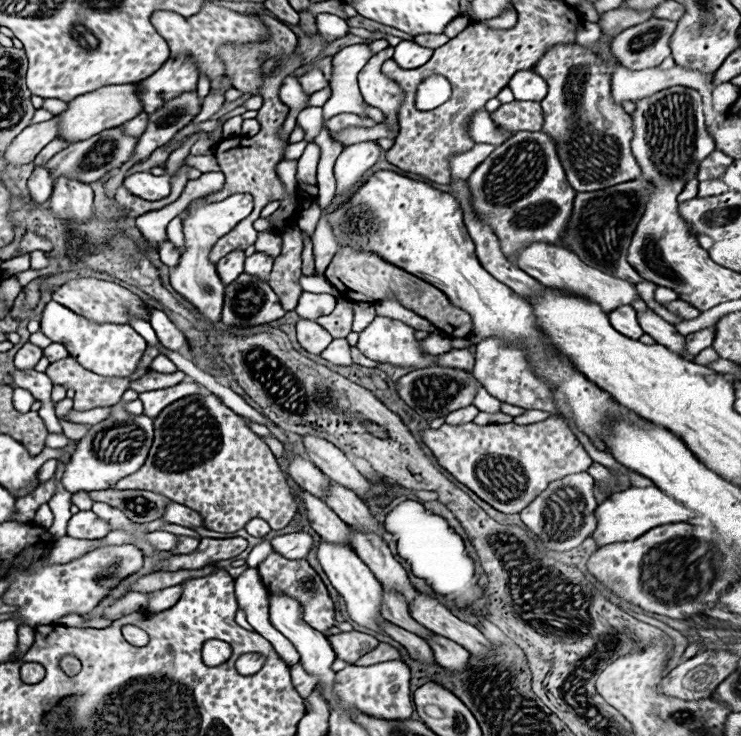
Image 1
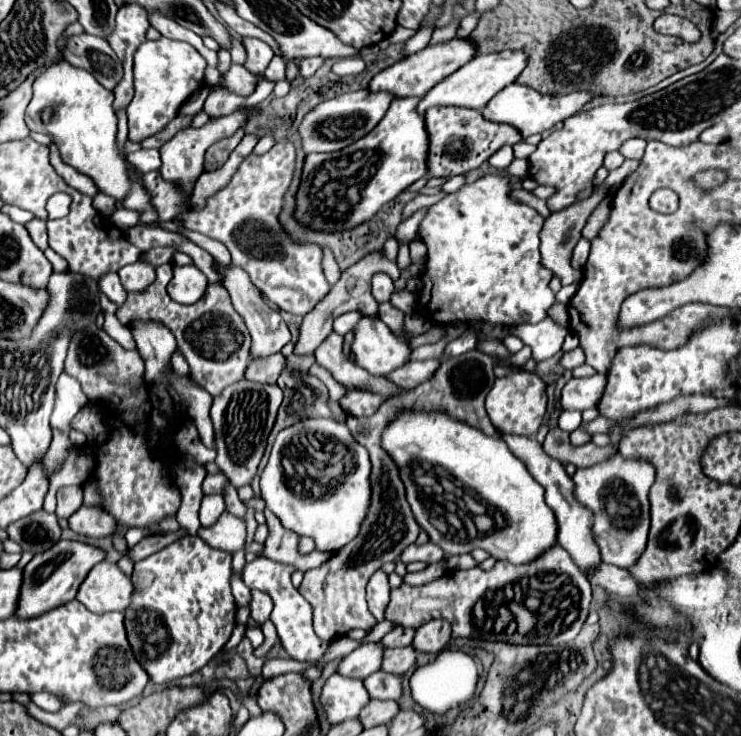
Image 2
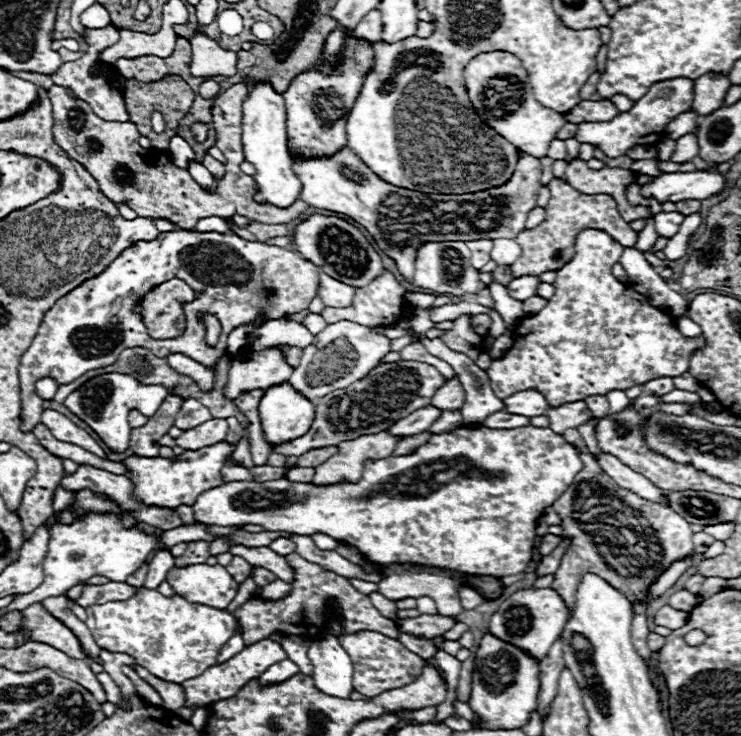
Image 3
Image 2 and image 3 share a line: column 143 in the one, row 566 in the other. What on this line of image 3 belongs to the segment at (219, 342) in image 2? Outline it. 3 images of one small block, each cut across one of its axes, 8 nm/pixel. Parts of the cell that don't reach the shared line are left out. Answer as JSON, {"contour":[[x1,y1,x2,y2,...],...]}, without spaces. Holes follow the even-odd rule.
{"contour":[[296,552,288,554,288,564,292,566,296,574,296,582,292,582,292,594,282,600,264,600,260,596,250,598,244,606,240,606,234,614,240,620,244,628,244,644,258,642,266,638,272,632,282,632,282,634,298,634,304,638,316,638,320,636,318,630,322,630,332,618,336,618,336,612,330,608,330,598,336,598,342,604,342,614,340,618,344,620,346,632,360,632,360,630,372,630,380,634,388,634,392,638,398,636,398,626,394,620,384,618,370,602,366,594,360,594,344,576,338,576,330,570,324,570,304,558,300,558],[286,630,296,630,296,632,286,632]]}

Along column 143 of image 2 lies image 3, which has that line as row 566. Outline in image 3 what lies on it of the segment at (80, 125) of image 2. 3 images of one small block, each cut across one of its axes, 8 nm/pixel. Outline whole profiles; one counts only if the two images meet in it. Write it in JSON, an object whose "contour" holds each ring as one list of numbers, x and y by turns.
{"contour":[[192,564,184,568,174,566,168,570,166,582,178,596,188,598,188,602,212,608,226,608,238,590,234,578,220,564]]}

